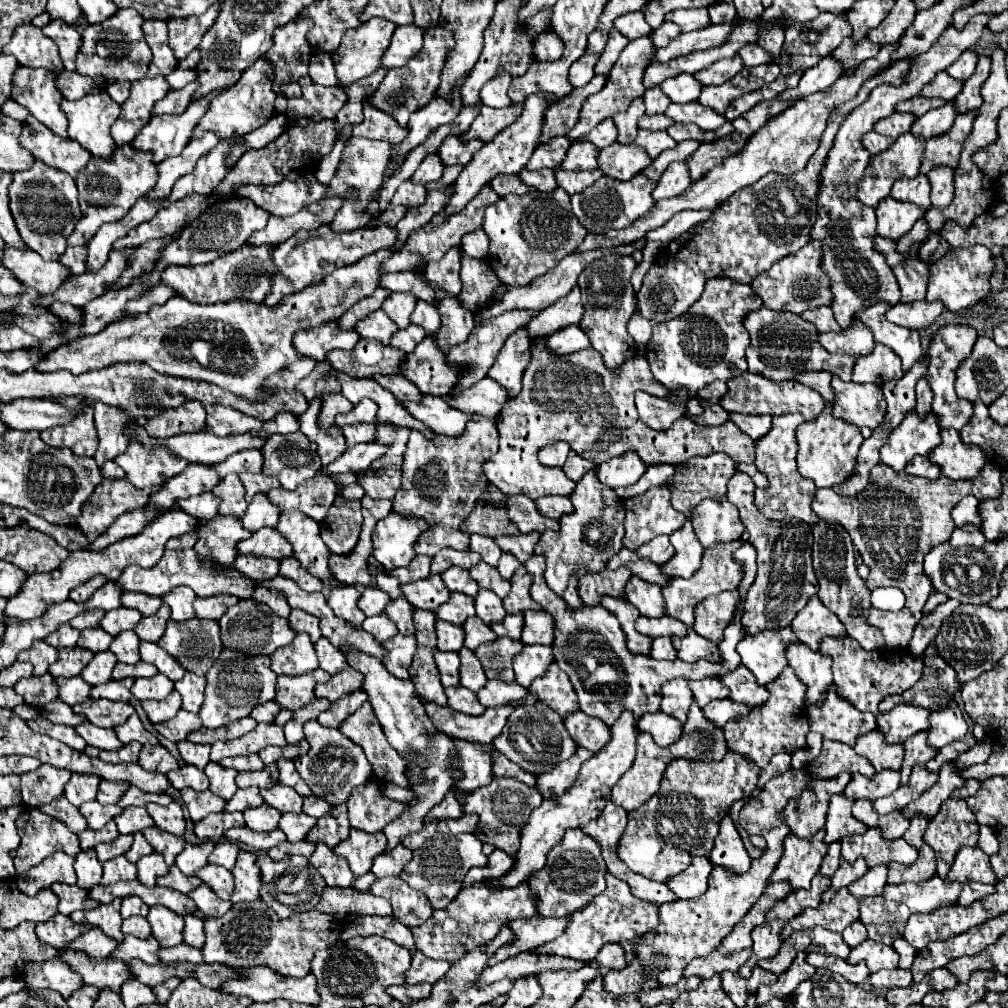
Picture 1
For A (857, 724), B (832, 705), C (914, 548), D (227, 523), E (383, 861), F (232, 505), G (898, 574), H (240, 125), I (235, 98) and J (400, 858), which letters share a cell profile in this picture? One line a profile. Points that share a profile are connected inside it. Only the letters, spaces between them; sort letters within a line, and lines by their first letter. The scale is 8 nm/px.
A B
C G
D
E J
F
H I

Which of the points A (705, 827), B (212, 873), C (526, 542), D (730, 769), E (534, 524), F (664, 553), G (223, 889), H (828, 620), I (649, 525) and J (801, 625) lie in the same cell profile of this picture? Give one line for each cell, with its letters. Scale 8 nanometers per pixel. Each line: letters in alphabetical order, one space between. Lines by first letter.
A D
B G
C
E
F
H J
I

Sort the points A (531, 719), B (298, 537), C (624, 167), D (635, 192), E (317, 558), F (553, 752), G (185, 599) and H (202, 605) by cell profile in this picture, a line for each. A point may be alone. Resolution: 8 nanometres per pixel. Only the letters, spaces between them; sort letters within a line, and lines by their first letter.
A F
B E
C
D
G
H

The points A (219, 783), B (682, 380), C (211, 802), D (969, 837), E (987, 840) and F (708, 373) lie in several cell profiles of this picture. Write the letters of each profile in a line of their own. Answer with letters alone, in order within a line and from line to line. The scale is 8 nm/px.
A
B F
C
D
E

